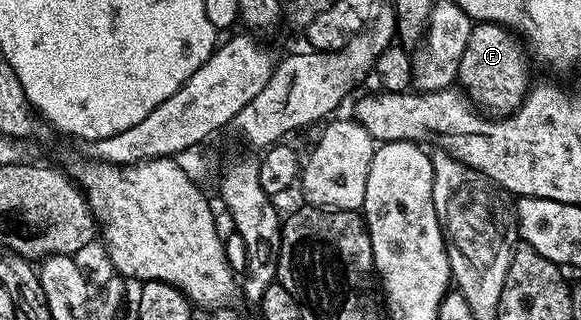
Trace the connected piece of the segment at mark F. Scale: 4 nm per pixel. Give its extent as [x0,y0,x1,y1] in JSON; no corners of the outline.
[456,23,530,118]

